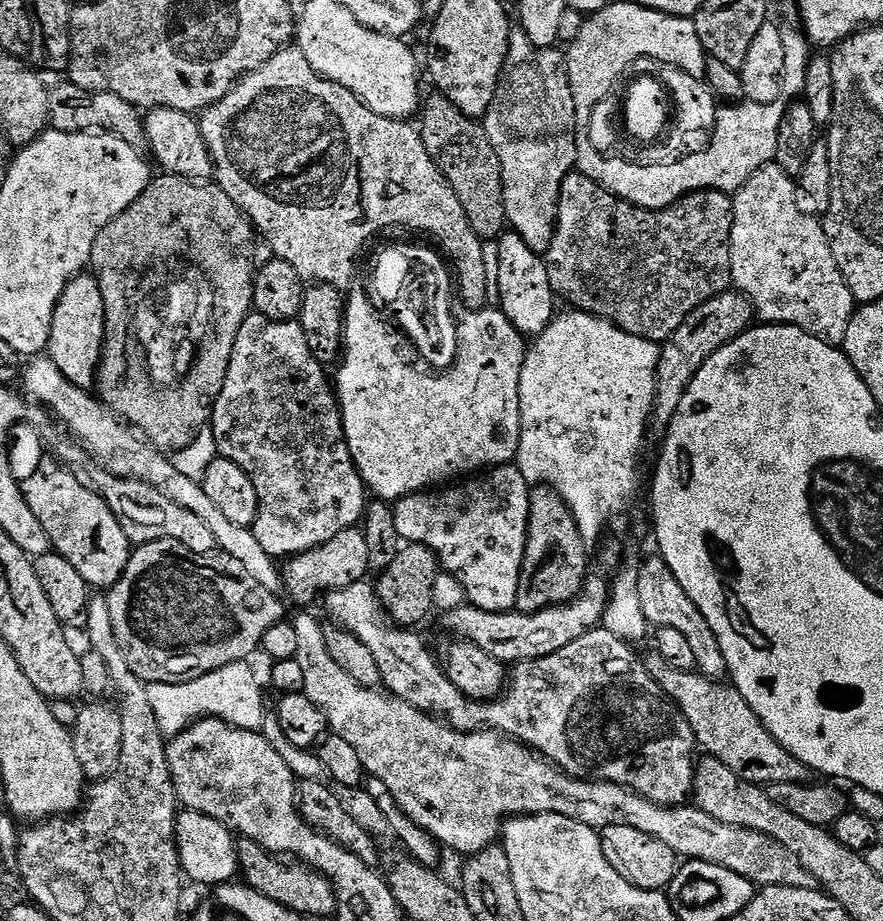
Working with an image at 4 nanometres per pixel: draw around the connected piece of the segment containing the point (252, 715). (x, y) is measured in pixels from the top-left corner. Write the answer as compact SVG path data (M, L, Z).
M231 665L229 669L220 668L186 684L147 684L143 687L142 695L153 710L161 732L168 738L180 735L189 723L208 717L223 720L233 728L259 731L266 709L258 704L260 694L243 668L239 665Z

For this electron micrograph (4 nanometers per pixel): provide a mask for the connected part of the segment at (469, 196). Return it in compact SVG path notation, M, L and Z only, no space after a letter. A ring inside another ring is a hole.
M432 94L422 104L419 113L418 135L426 146L430 158L436 163L437 170L447 178L448 183L456 190L462 206L466 210L466 218L470 226L475 230L481 241L495 241L505 231L506 217L504 214L504 183L500 181L500 163L496 161L496 155L492 153L492 147L484 136L484 129L473 117L465 116L444 96Z

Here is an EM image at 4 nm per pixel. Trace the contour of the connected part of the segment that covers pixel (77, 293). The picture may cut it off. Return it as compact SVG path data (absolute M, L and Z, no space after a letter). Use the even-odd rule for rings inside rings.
M90 274L73 277L60 295L51 320L50 338L46 355L63 377L73 387L81 390L95 385L96 371L100 365L105 336L105 304L96 279Z

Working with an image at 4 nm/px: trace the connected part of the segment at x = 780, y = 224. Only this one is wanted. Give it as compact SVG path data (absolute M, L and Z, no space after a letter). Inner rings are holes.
M776 162L767 163L745 182L732 201L732 241L730 266L732 284L741 296L747 296L755 315L764 324L792 324L821 338L840 342L850 319L850 293L842 274L834 262L821 221L807 216L796 201L797 181L780 168Z

